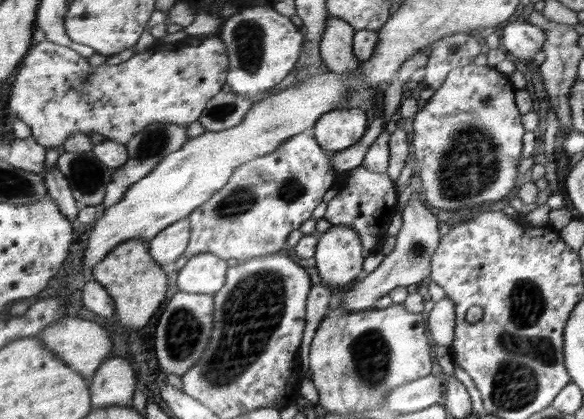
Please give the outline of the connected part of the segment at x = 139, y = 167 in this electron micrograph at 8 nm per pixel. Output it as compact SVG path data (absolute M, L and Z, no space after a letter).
M151 123L134 135L134 138L125 145L129 158L126 163L113 170L111 182L107 185L103 207L108 210L112 205L116 206L118 201L123 198L126 190L139 179L142 179L147 173L150 173L163 157L178 151L188 139L188 123L184 125L177 123Z

